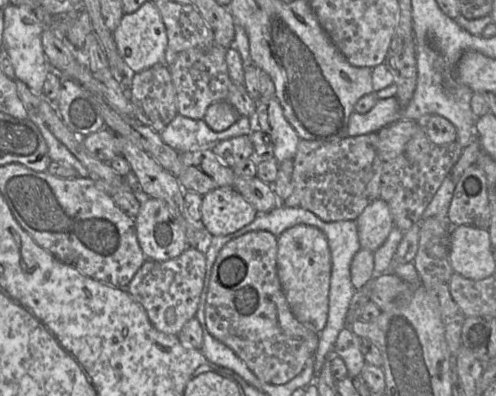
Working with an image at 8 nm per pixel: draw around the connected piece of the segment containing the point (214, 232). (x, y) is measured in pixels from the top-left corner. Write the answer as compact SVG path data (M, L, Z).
M220 187L203 195L201 222L212 236L224 236L250 224L257 216L256 209L234 187Z

